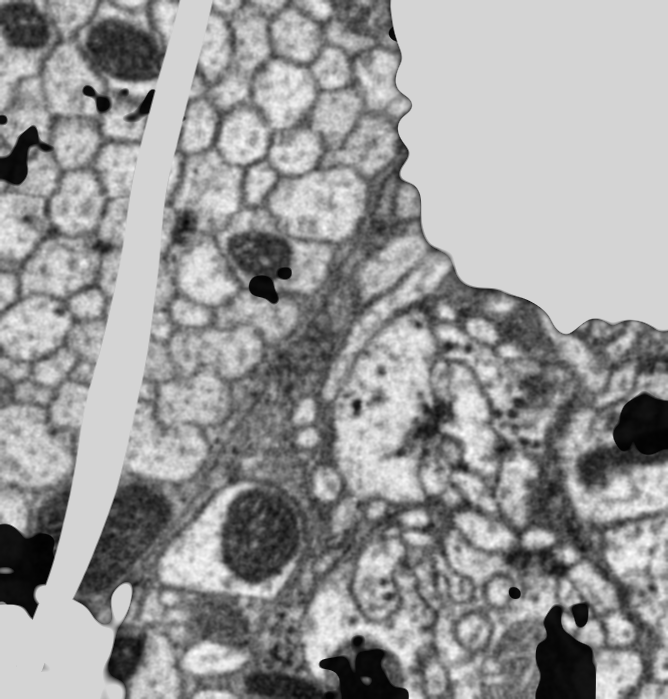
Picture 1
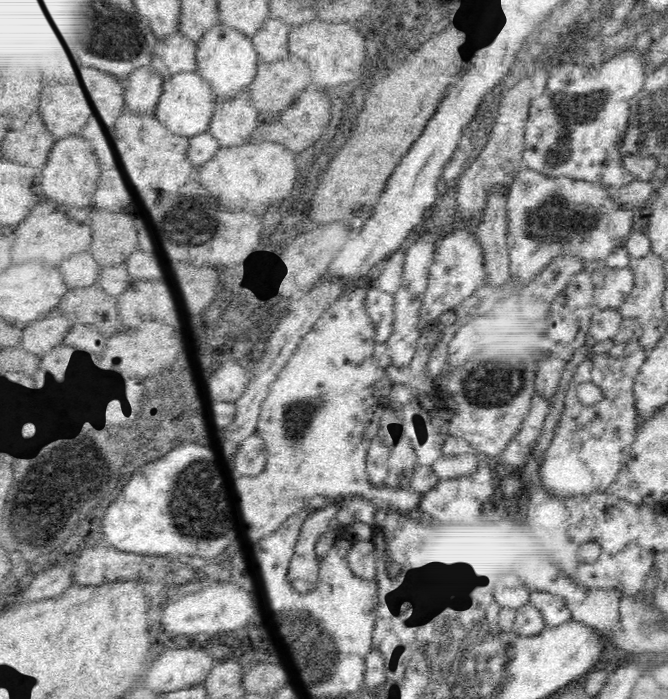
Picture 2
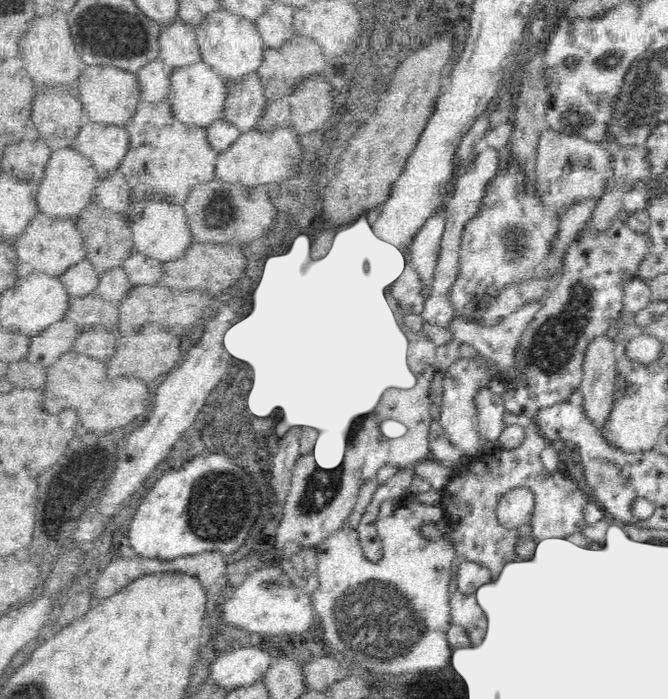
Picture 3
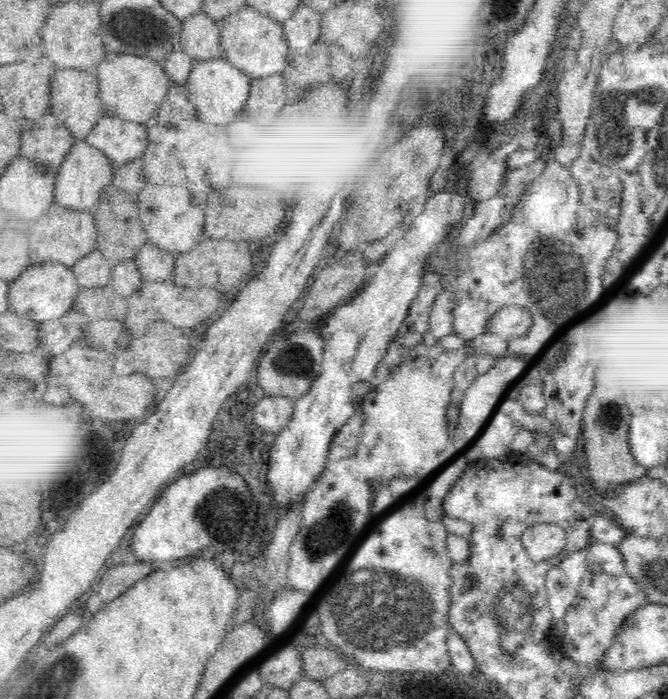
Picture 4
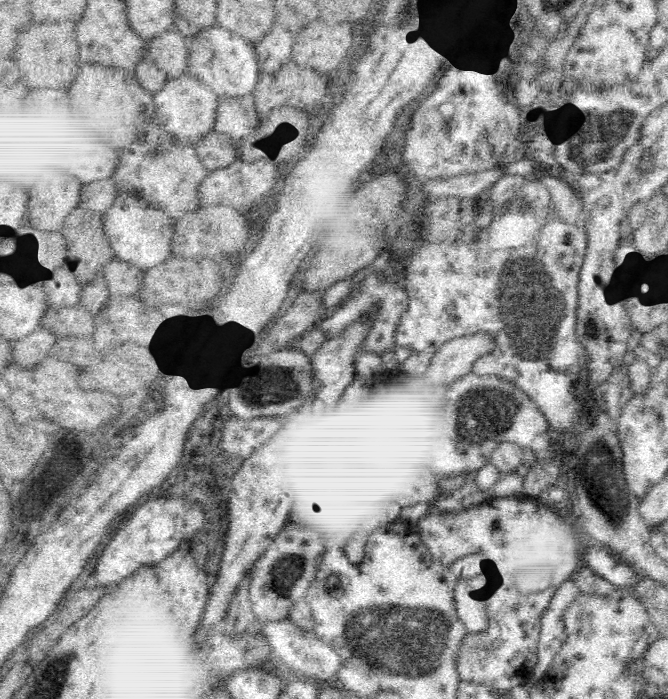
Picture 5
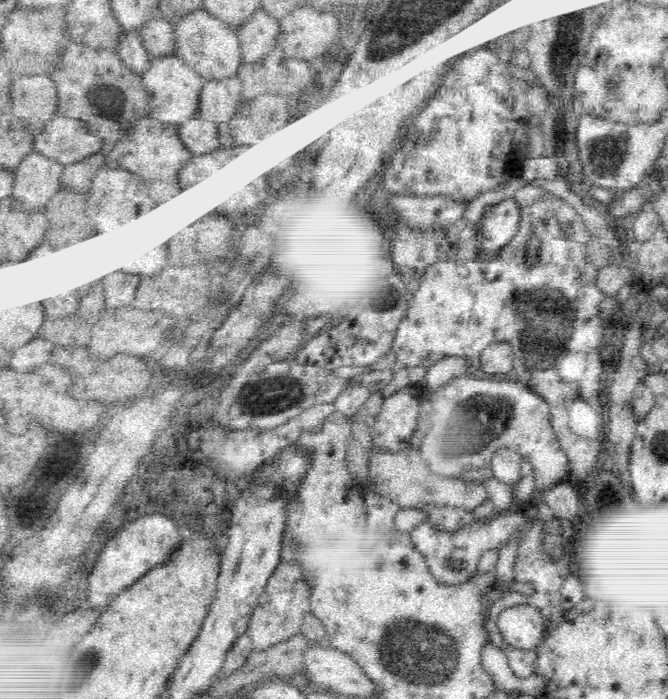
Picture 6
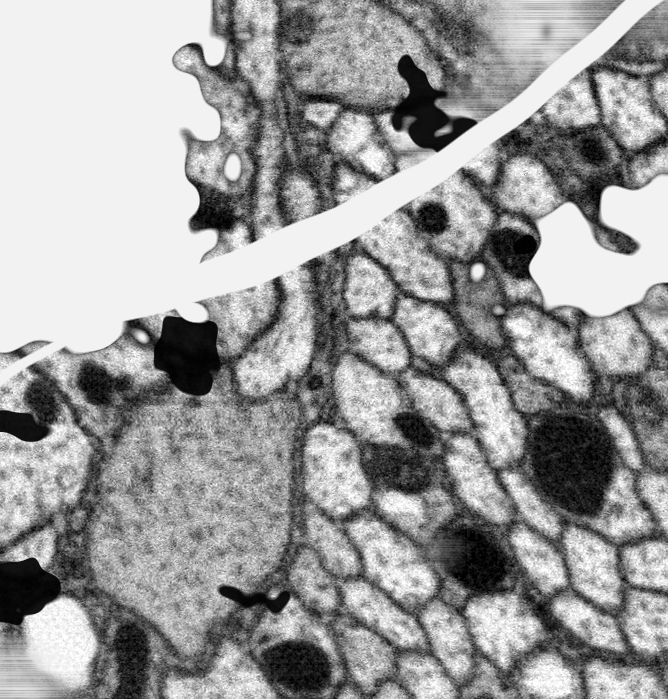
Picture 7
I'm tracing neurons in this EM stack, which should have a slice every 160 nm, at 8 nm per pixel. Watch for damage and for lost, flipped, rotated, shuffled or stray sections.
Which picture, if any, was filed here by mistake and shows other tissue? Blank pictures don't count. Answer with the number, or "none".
7

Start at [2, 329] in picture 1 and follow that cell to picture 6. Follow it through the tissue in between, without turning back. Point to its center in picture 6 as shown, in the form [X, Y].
[11, 322]

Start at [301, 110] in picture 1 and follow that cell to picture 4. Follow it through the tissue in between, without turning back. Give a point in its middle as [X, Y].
[251, 41]

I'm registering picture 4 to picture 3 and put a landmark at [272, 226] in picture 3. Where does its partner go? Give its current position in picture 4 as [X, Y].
[298, 233]

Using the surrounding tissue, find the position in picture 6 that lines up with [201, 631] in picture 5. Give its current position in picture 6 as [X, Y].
[208, 646]

